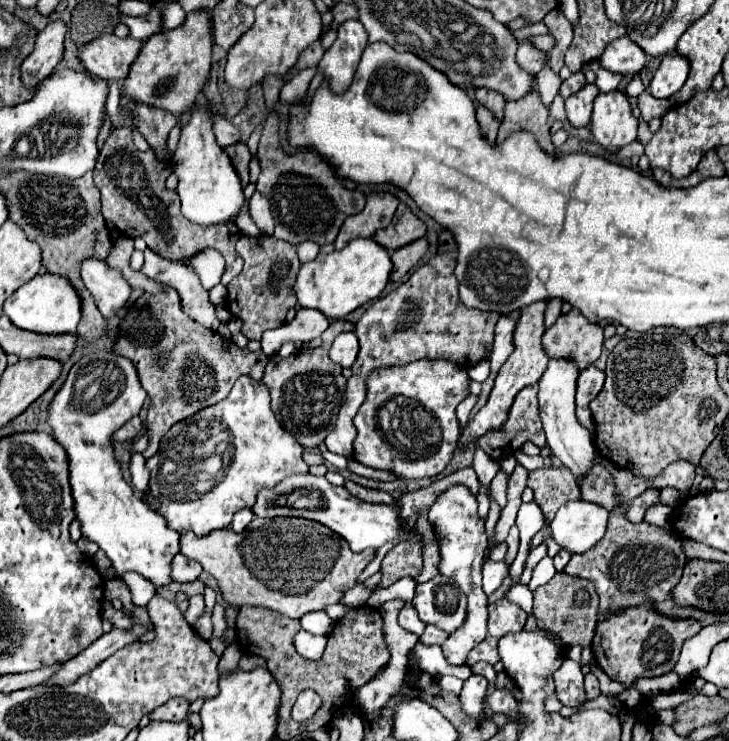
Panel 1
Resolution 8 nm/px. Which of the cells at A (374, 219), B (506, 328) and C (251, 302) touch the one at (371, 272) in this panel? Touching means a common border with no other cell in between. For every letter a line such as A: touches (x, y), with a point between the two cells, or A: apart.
A: touches (352, 239)
B: apart
C: touches (294, 284)

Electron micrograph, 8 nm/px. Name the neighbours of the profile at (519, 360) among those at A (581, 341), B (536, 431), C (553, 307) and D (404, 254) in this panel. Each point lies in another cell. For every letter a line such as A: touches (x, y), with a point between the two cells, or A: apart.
A: touches (543, 345)
B: touches (507, 411)
C: touches (543, 315)
D: apart

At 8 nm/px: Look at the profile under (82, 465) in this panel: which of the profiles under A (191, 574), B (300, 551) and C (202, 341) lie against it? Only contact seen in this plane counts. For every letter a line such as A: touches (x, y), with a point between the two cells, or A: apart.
A: touches (170, 566)
B: touches (179, 542)
C: touches (135, 368)

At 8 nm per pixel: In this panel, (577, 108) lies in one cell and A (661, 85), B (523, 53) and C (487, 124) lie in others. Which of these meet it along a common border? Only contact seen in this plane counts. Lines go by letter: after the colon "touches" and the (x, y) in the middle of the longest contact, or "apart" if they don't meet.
A: apart
B: apart
C: apart

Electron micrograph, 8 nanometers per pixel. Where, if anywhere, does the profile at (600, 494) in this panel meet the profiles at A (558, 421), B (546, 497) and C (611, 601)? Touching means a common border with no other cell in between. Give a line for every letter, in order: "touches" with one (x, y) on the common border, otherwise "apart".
A: touches (588, 470)
B: touches (580, 489)
C: touches (613, 484)

